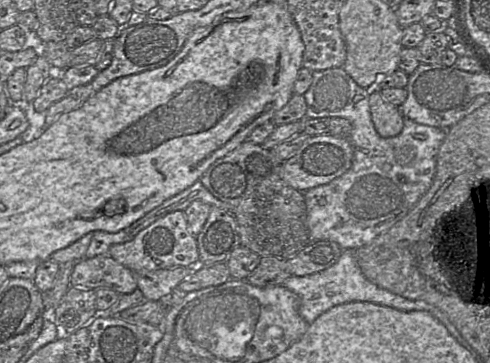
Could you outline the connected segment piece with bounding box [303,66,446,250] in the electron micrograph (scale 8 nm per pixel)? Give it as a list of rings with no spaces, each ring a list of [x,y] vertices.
[[[342,67],[314,71],[313,80],[303,95],[308,118],[346,118],[353,125],[349,140],[354,154],[348,171],[331,182],[304,191],[307,226],[312,241],[336,242],[343,250],[357,249],[371,243],[381,233],[400,221],[430,187],[436,171],[437,155],[446,137],[446,129],[416,123],[404,117],[402,131],[394,137],[383,138],[375,130],[371,119],[367,89],[360,87]]]

